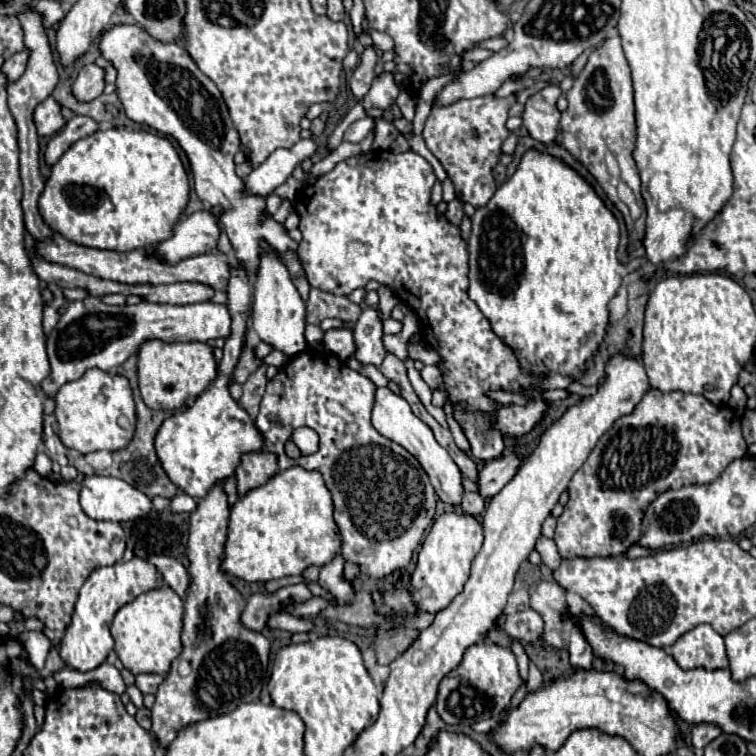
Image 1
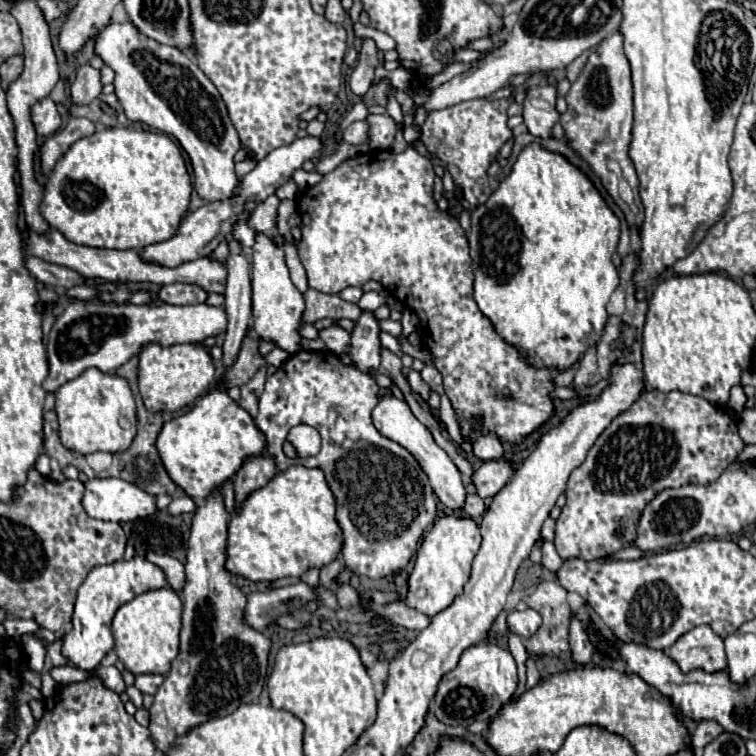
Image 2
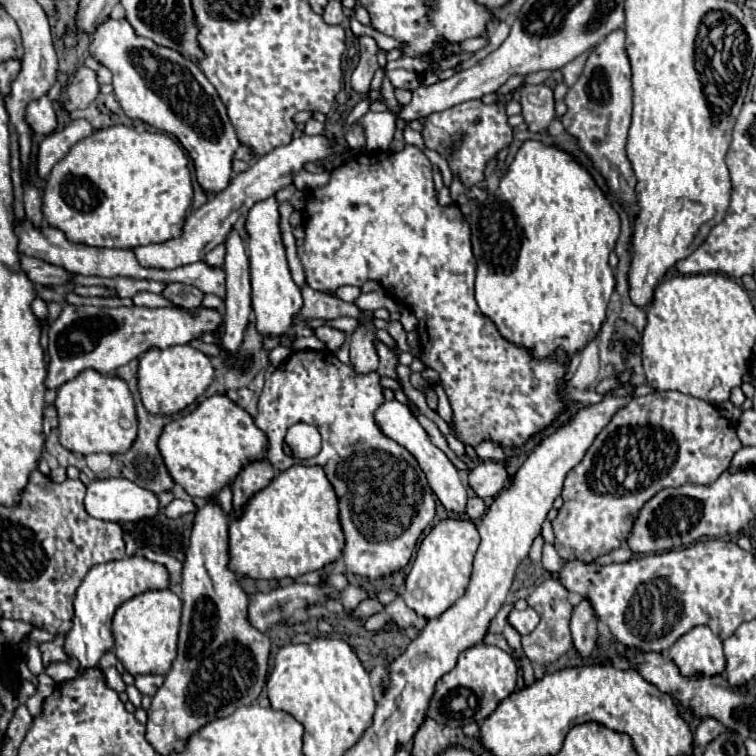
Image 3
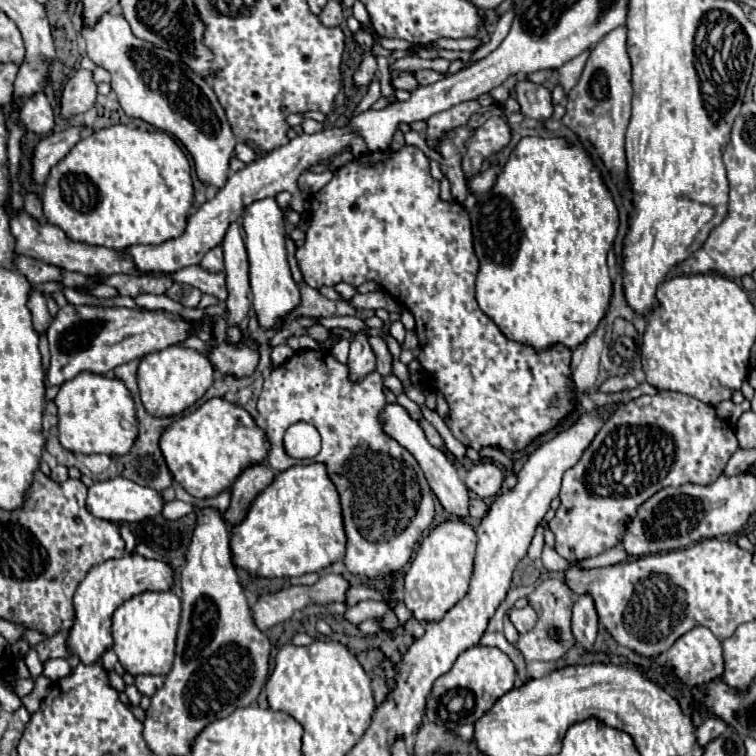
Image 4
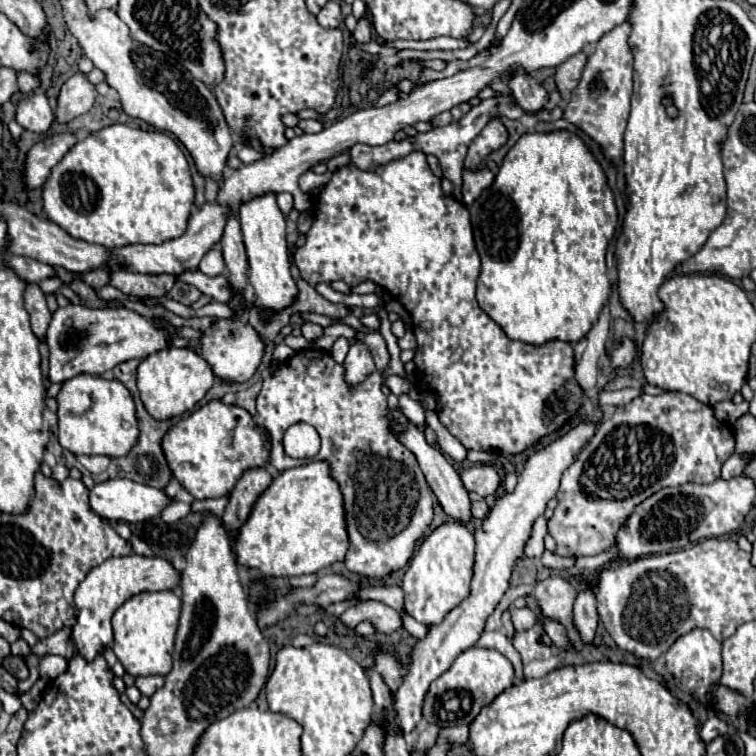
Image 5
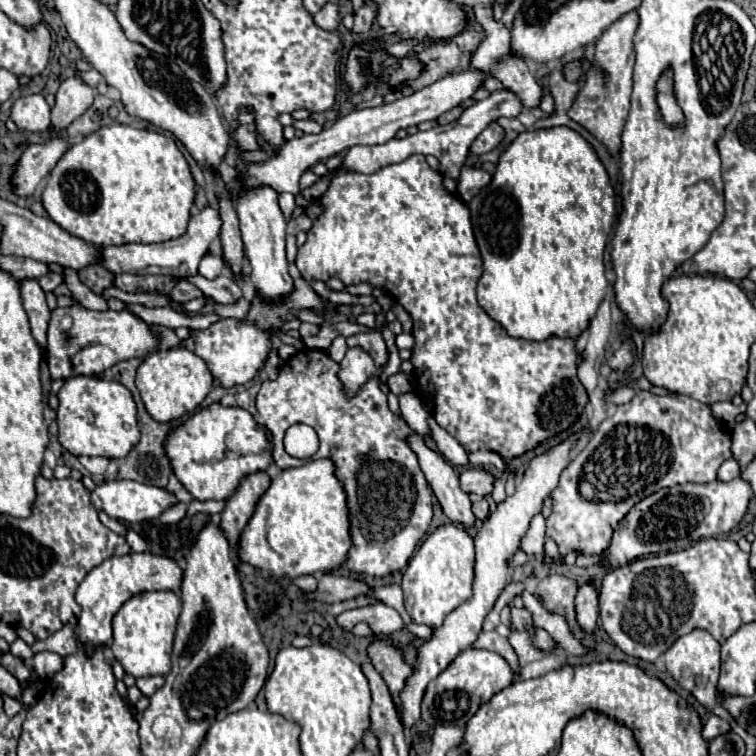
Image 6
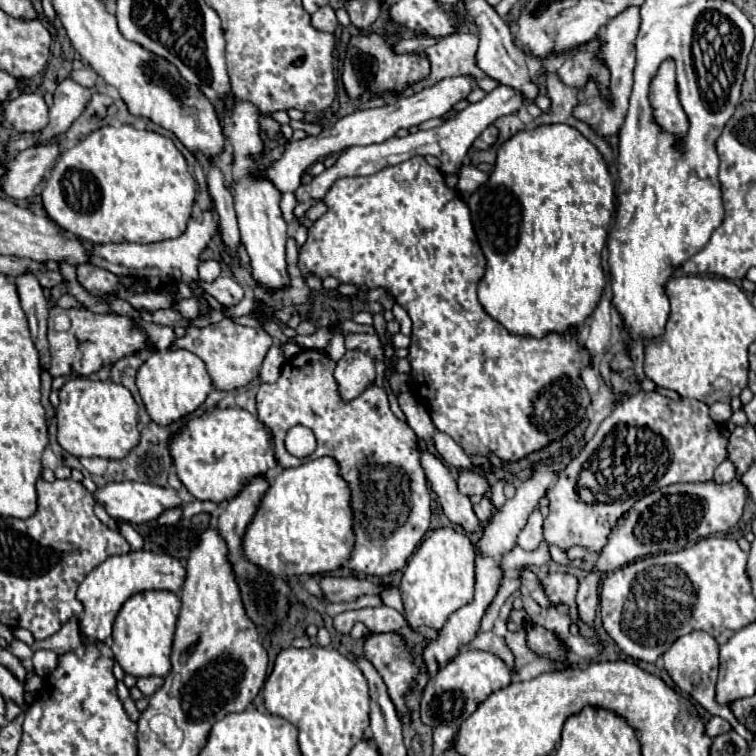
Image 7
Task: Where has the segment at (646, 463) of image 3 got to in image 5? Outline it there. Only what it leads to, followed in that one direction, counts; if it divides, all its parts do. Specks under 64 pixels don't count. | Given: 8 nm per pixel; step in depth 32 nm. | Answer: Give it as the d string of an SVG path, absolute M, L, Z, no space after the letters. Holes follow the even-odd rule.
M664 392L660 396L640 394L630 404L618 406L614 416L606 418L592 440L582 448L572 466L564 470L560 488L556 492L558 506L554 508L552 518L548 520L548 534L558 544L560 556L594 556L604 550L610 550L614 536L624 520L630 516L636 504L652 496L654 492L666 486L680 486L686 482L710 484L720 478L722 464L734 454L734 436L732 430L718 422L708 404L698 402L696 398L680 392Z

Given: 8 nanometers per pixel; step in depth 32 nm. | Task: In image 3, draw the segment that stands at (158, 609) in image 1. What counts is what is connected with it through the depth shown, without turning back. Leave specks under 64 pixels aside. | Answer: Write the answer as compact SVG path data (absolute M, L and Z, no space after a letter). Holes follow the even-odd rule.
M152 590L142 592L128 602L124 602L112 622L114 634L114 652L124 668L132 674L168 674L172 660L176 658L176 642L180 628L182 600L170 590Z

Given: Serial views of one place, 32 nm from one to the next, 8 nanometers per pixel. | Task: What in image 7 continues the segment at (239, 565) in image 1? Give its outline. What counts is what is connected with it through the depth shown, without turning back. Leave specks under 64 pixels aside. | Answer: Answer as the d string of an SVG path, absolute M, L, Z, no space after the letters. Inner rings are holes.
M330 456L310 460L298 468L284 468L282 474L264 494L260 508L250 522L244 536L244 556L272 572L274 576L294 576L294 574L326 574L338 570L348 562L348 556L354 546L352 532L352 506L348 482L340 476L340 466Z

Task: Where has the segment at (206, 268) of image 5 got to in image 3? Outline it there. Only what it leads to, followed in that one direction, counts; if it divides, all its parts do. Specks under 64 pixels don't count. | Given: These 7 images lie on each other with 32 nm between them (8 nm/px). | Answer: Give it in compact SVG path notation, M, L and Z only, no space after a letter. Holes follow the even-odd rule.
M220 244L220 246L216 246L212 252L208 252L204 256L204 262L208 266L212 266L212 268L222 268L224 266L224 254L226 254L226 248L224 248L224 244Z

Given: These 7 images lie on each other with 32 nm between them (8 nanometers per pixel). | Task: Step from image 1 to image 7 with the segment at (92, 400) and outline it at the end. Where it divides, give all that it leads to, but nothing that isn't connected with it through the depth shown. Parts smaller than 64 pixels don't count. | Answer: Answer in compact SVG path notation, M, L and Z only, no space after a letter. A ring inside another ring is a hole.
M88 378L68 380L60 388L60 406L56 410L58 444L72 456L100 456L106 460L124 458L140 440L138 404L128 388L112 380L98 382Z

